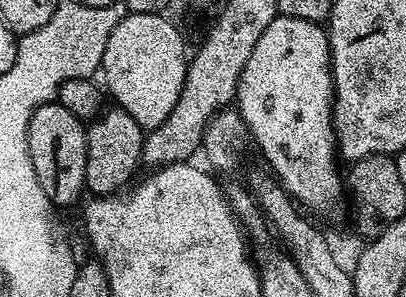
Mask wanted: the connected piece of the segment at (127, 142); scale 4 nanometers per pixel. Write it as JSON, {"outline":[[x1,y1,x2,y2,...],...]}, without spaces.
{"outline":[[117,106,111,108,109,112,101,111,86,128,88,145,84,187,96,198,114,196,127,189,133,183,132,175,135,174,136,167,141,167,142,164,140,155,144,149,145,129,126,110]]}

